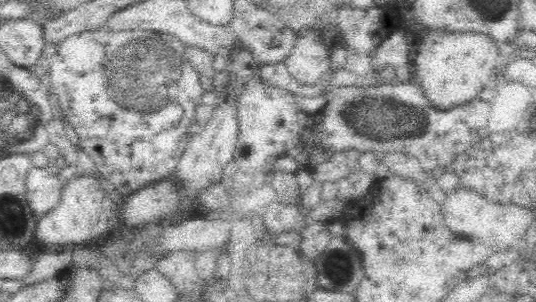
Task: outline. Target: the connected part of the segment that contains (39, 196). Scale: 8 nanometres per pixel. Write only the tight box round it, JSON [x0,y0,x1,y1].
[25,168,65,218]

